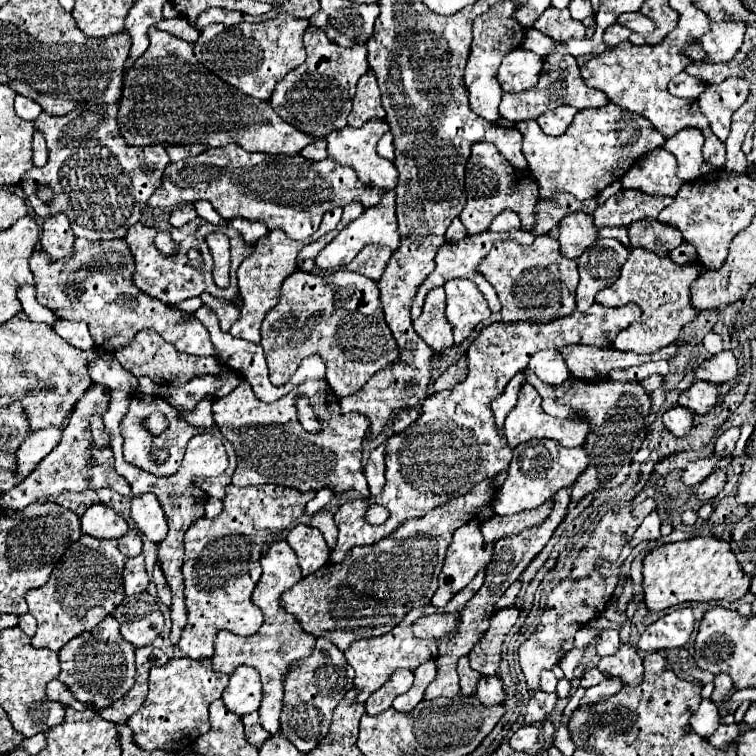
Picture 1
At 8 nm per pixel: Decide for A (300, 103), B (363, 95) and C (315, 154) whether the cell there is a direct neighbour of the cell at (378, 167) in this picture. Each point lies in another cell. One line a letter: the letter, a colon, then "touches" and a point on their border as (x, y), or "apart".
A: touches (336, 130)
B: touches (364, 122)
C: touches (326, 147)

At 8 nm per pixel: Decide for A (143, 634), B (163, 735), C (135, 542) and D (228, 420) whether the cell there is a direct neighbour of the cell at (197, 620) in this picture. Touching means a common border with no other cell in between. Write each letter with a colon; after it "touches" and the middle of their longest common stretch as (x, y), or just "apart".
A: apart
B: touches (197, 658)
C: apart
D: touches (273, 484)

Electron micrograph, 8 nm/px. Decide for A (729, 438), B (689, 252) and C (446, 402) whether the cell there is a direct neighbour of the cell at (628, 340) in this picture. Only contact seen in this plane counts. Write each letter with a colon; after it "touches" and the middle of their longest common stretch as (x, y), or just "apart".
A: apart
B: touches (677, 263)
C: touches (620, 306)

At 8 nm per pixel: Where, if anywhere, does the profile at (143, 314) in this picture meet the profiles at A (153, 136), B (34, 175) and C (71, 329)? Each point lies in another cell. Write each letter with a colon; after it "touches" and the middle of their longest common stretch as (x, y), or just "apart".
A: apart
B: touches (100, 240)
C: touches (83, 322)

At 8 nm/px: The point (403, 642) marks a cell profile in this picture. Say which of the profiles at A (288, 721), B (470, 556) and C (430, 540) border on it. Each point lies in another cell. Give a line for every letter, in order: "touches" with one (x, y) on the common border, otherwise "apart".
A: touches (352, 668)
B: touches (457, 591)
C: touches (389, 631)

